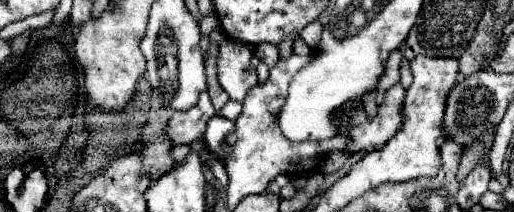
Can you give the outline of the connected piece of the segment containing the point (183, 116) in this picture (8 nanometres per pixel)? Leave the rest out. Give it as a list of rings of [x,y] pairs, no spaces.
[[[203,91],[197,105],[191,107],[189,111],[177,111],[173,119],[167,125],[167,131],[173,139],[175,145],[185,145],[193,143],[199,137],[203,137],[207,121],[215,115],[215,107],[211,105],[209,93]]]

